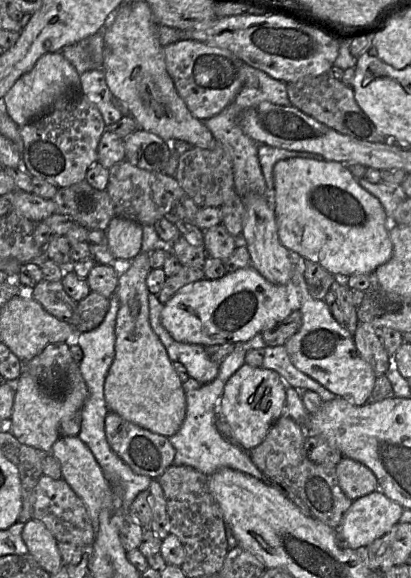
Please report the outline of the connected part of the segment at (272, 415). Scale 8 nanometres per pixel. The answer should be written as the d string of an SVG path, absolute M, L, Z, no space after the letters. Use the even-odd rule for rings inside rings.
M243 364L228 379L220 397L220 410L233 432L235 444L250 451L264 440L272 424L282 414L286 387L275 371L248 364Z

